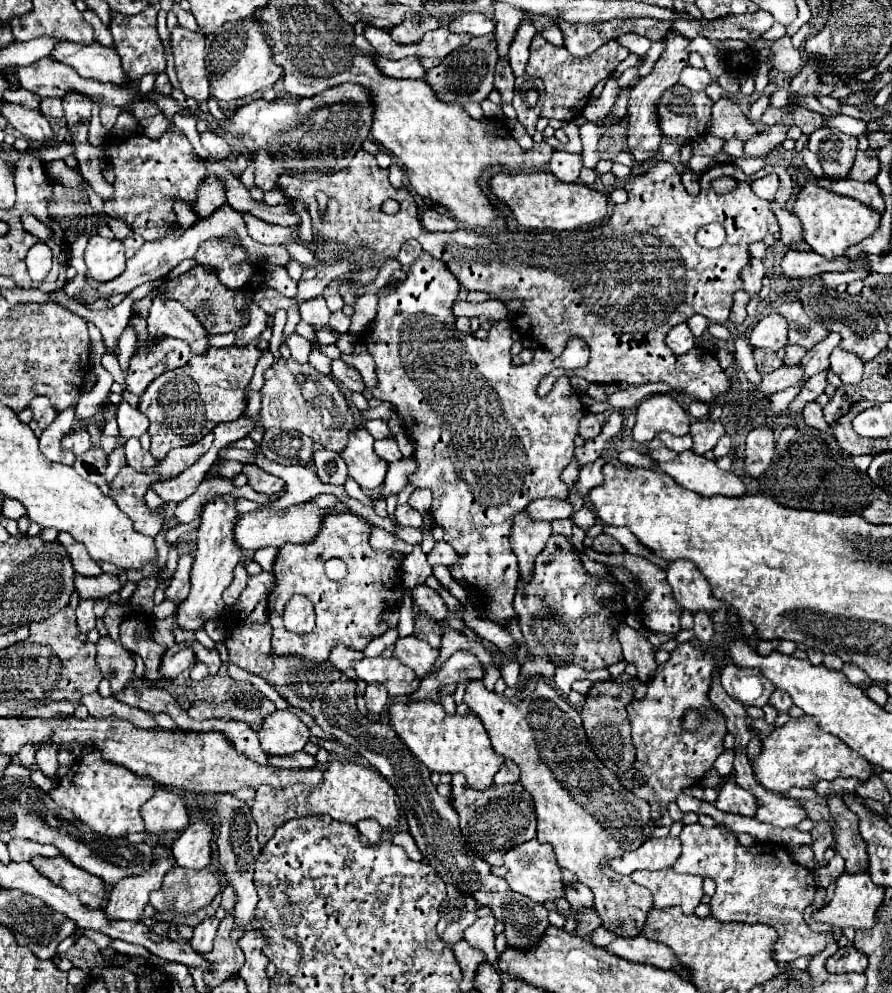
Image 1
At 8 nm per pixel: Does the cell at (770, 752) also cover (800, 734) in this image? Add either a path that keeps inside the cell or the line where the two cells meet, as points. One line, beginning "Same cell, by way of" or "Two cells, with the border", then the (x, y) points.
Same cell, by way of (779, 752), (795, 745)

